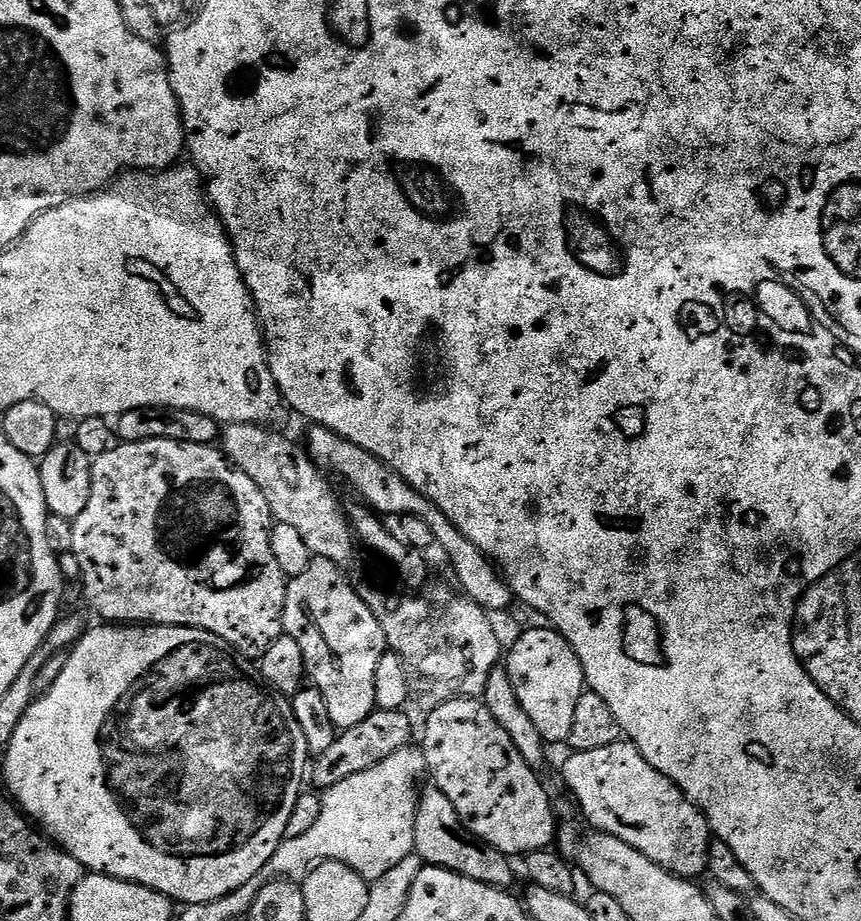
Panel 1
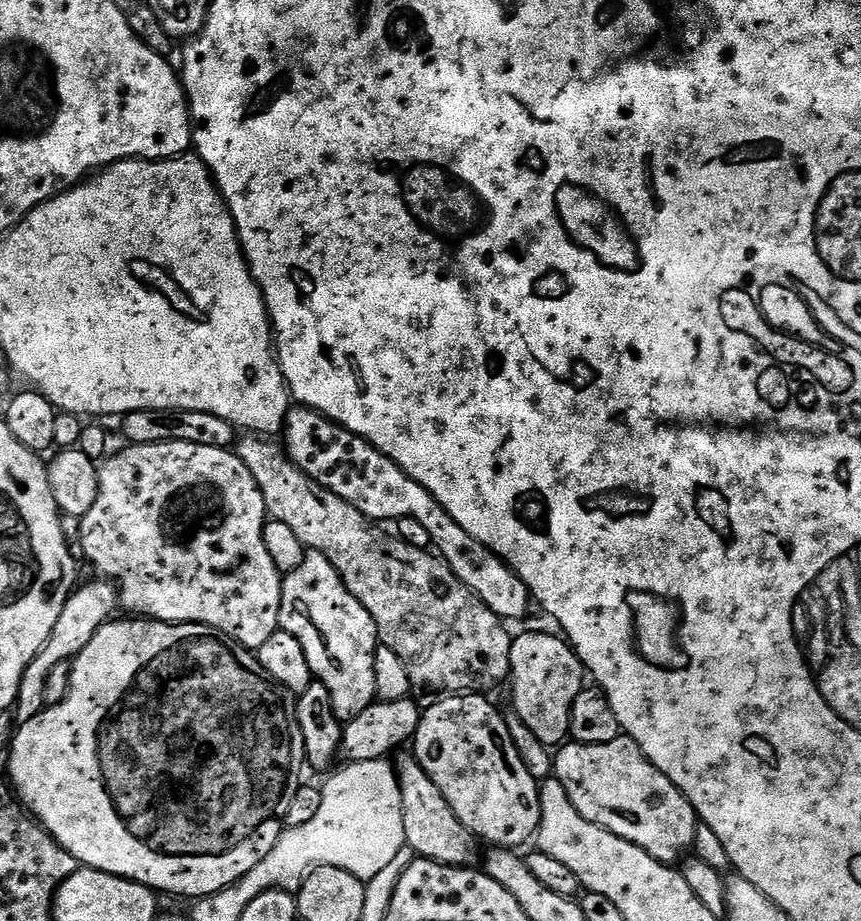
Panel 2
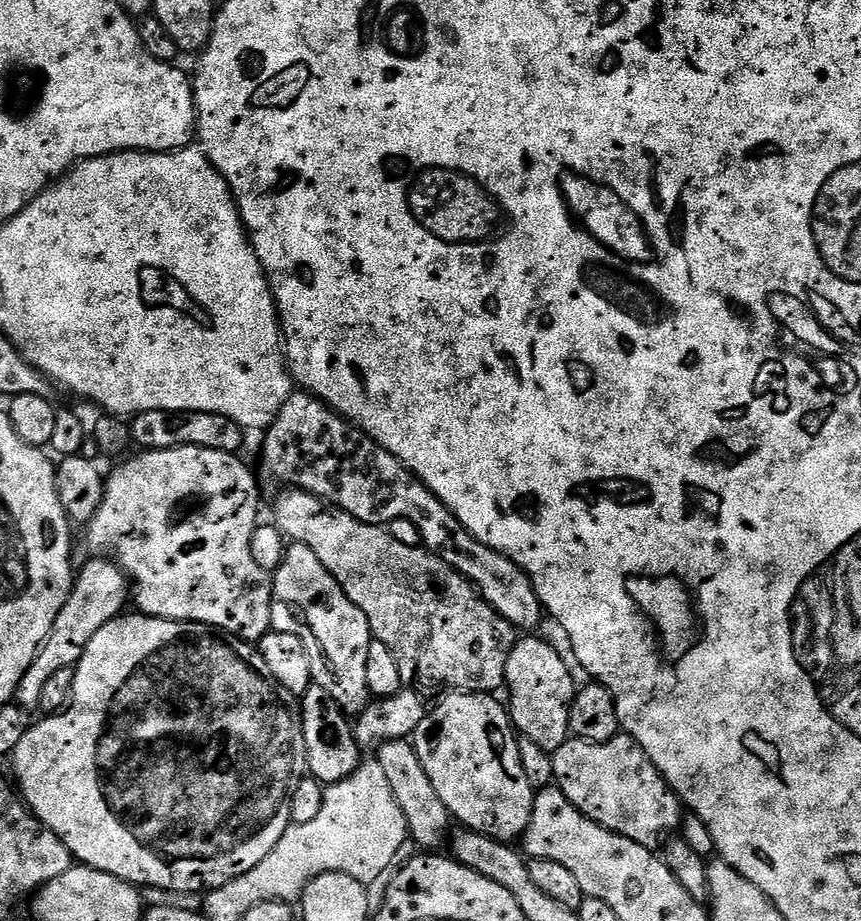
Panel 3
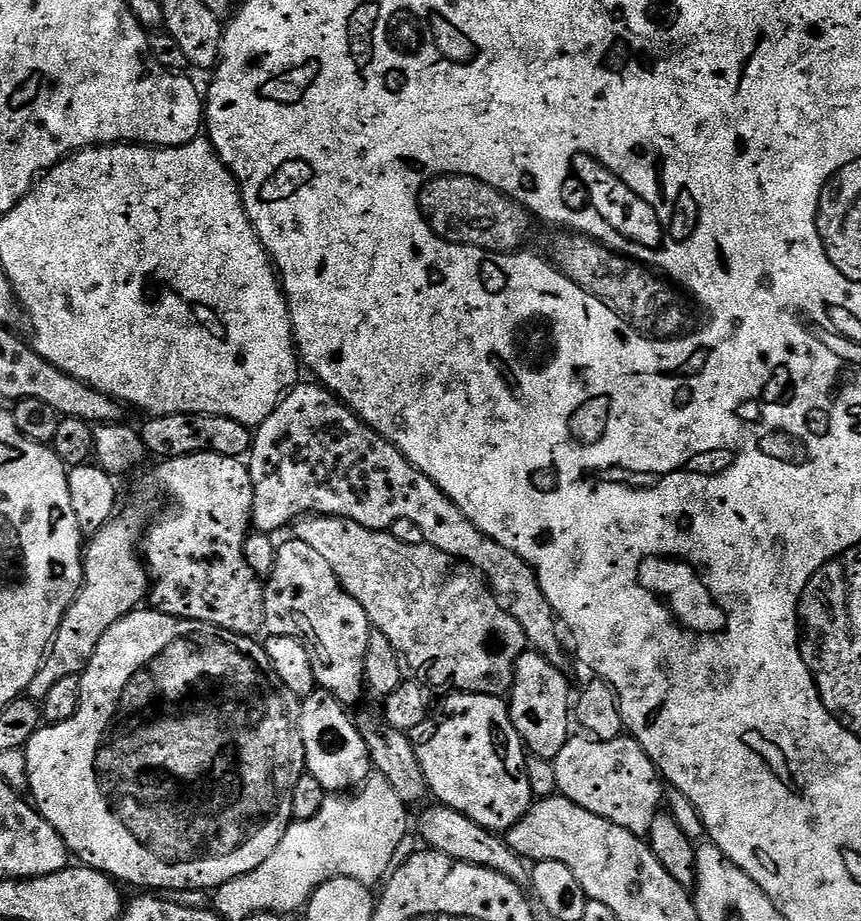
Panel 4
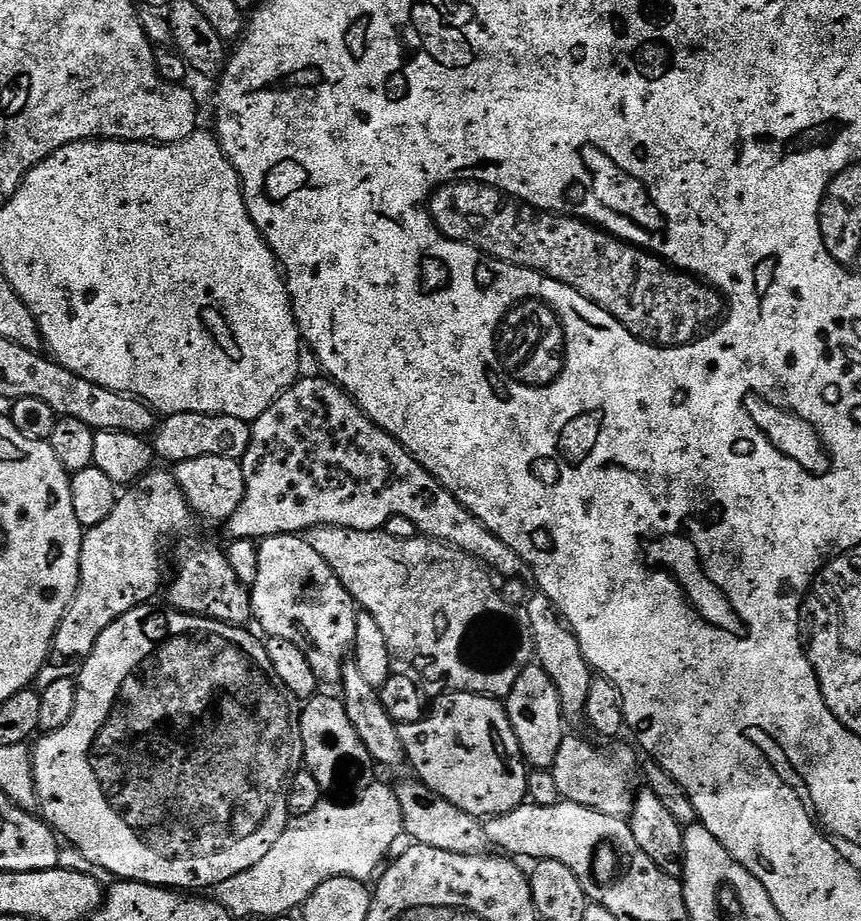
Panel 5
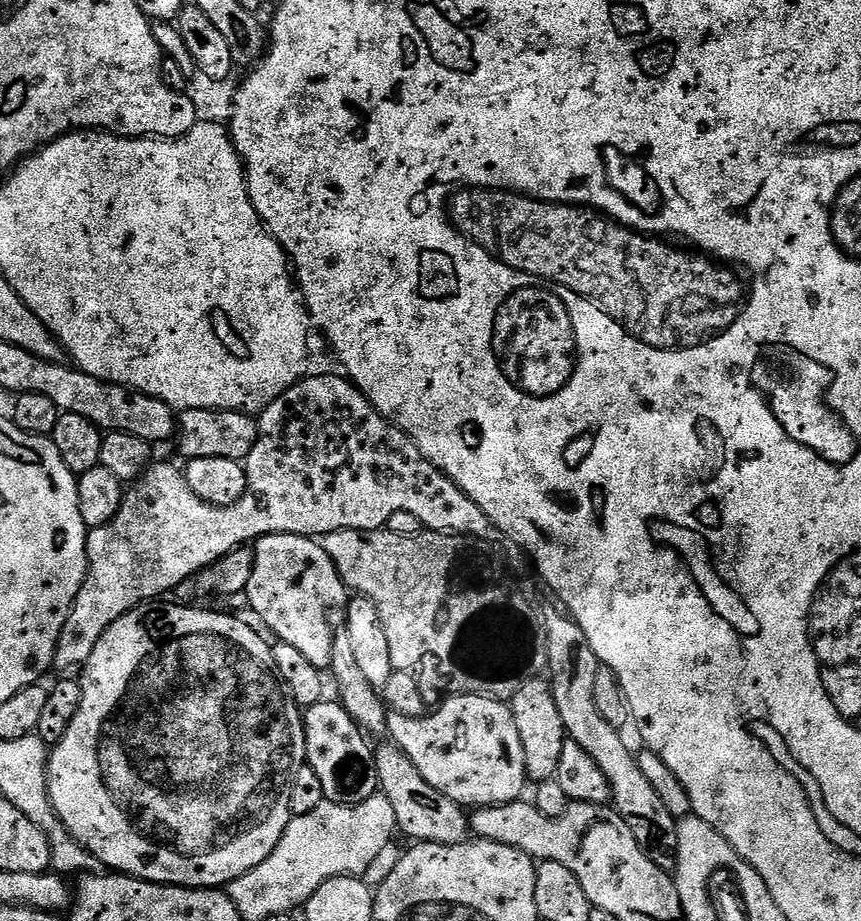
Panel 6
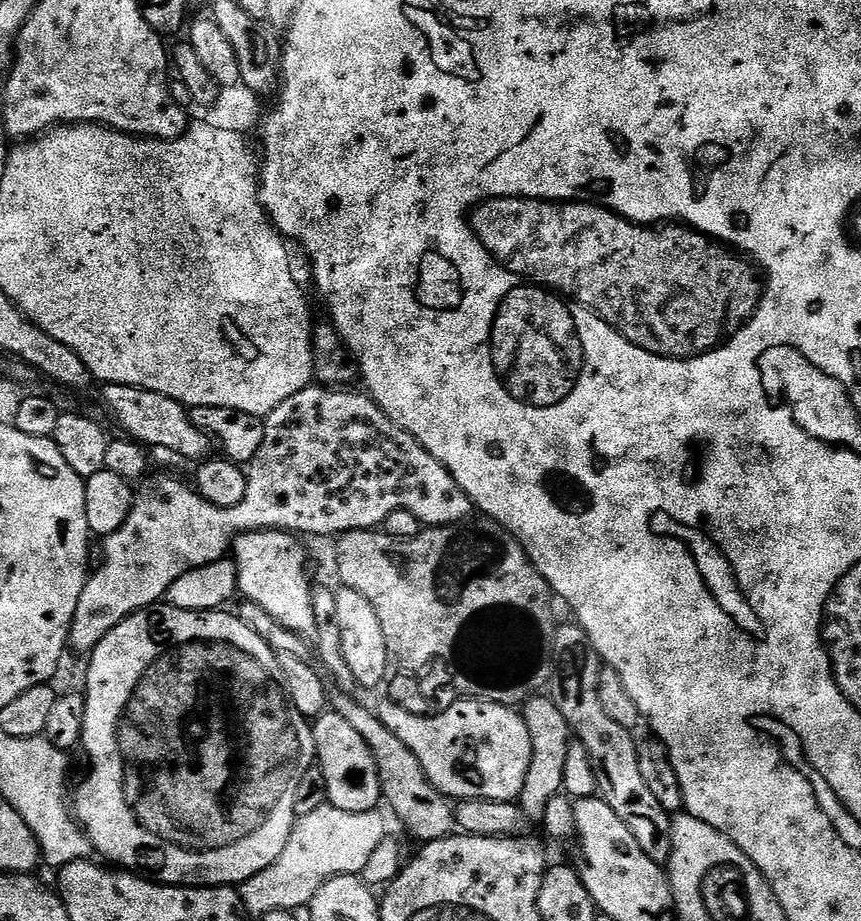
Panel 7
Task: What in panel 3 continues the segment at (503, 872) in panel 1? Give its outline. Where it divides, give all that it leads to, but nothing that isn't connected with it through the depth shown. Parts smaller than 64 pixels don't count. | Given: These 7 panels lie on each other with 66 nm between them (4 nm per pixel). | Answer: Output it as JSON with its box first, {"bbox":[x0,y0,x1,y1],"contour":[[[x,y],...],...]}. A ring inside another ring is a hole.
{"bbox":[376,740,450,850],"contour":[[[388,740],[376,750],[376,762],[382,766],[386,778],[389,779],[391,792],[401,807],[407,820],[411,839],[416,840],[423,849],[434,850],[442,840],[442,832],[450,825],[450,817],[445,803],[434,790],[430,778],[426,777],[422,764],[418,761],[415,747],[408,740]]]}

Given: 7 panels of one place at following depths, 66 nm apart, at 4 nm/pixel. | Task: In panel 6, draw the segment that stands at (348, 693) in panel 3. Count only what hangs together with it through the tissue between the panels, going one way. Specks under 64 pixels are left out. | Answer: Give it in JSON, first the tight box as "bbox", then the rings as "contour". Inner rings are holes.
{"bbox":[246,534,350,670],"contour":[[[274,534],[255,541],[252,552],[252,573],[246,593],[252,612],[276,635],[282,644],[295,646],[315,668],[328,670],[331,666],[331,648],[334,639],[332,632],[332,611],[343,609],[350,599],[349,589],[338,574],[334,562],[326,554],[323,543],[311,536],[294,534]]]}

